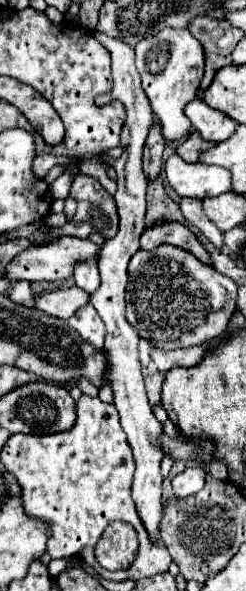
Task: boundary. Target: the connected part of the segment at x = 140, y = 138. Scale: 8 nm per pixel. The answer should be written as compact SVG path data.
M96 35L96 39L110 51L112 55L112 77L114 77L114 87L112 91L96 97L97 105L112 100L122 101L126 107L126 121L122 127L122 157L118 157L112 167L116 169L116 183L118 189L114 193L116 205L118 205L118 215L120 215L120 229L116 237L106 241L102 245L102 253L98 259L98 269L102 277L102 285L98 291L90 297L90 303L98 311L100 319L106 325L106 357L110 357L110 385L114 391L114 405L120 413L120 423L124 433L128 435L128 443L134 451L134 461L136 461L136 473L134 473L134 483L132 483L132 499L136 503L138 515L150 533L152 541L158 541L158 525L162 517L162 475L160 475L160 463L162 463L162 435L164 427L162 423L154 417L152 407L146 397L144 389L144 377L142 377L142 367L138 361L138 333L128 325L124 317L124 291L128 283L128 261L130 257L140 249L140 235L144 233L144 215L146 215L146 175L142 173L142 147L148 137L148 131L154 123L154 117L150 113L150 103L140 87L140 75L134 67L134 49L128 47L124 41L106 37L106 35Z

